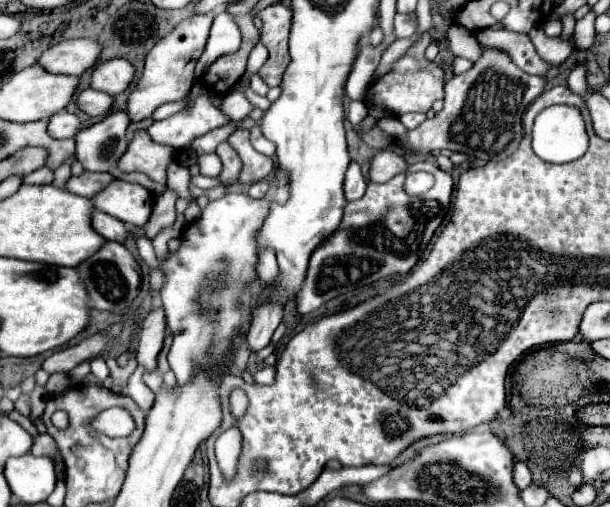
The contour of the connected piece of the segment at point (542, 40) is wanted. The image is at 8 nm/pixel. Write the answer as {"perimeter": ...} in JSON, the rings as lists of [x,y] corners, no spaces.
{"perimeter":[[[534,26],[530,30],[530,40],[534,42],[538,54],[544,58],[544,60],[550,60],[552,64],[560,66],[570,54],[572,54],[572,44],[570,44],[570,38],[562,38],[562,36],[546,36],[542,26]]]}

